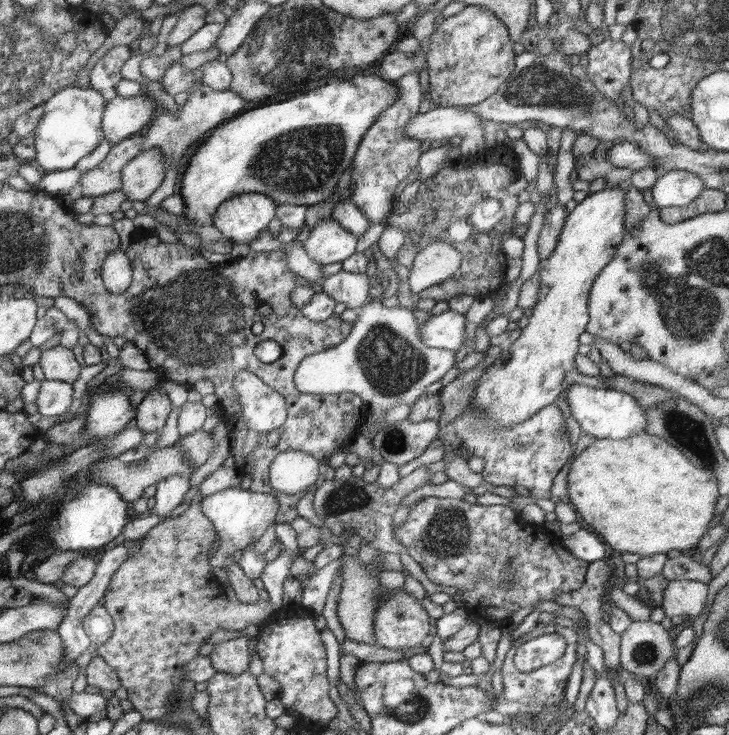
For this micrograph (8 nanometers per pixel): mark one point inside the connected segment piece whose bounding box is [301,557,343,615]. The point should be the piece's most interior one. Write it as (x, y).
(316, 588)

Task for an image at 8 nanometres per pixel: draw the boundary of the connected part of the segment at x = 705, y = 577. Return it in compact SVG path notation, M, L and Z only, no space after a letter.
M686 553L678 557L668 559L662 574L668 581L670 580L694 580L696 582L704 582L708 585L711 582L711 572L708 566L701 562L697 562L693 558L693 553Z

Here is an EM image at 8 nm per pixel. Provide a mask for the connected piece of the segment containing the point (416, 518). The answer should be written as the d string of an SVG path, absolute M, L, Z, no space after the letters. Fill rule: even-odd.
M423 498L412 507L408 518L396 530L396 538L406 547L408 555L420 564L430 581L459 589L462 605L470 612L482 613L488 606L494 606L502 607L513 615L522 608L537 608L543 601L556 601L562 594L581 589L589 570L589 562L574 556L562 539L548 532L544 526L527 524L520 513L502 504L481 506L454 498ZM510 575L516 585L512 589L505 587L505 578L510 578Z

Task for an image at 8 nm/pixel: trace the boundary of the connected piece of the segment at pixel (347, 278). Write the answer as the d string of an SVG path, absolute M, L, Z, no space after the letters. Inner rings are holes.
M338 271L327 276L322 282L323 291L330 295L334 301L344 302L346 308L358 307L370 302L370 287L373 279L366 273L355 273L350 271Z

